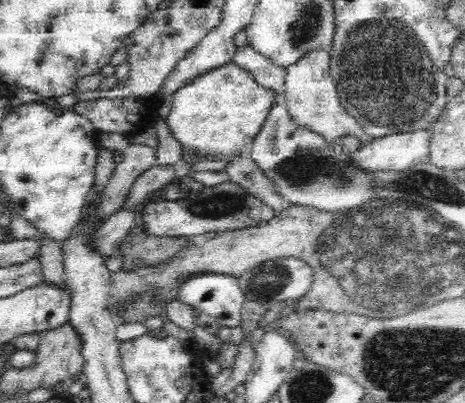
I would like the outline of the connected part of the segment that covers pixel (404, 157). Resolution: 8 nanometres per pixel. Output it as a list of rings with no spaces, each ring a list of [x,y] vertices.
[[[429,129],[370,139],[362,149],[349,154],[349,164],[362,174],[402,172],[418,162],[429,162],[428,141]]]

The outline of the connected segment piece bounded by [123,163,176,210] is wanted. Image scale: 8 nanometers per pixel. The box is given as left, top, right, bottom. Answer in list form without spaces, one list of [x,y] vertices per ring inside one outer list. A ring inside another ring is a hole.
[[[156,163],[152,168],[149,168],[136,178],[136,182],[134,182],[123,206],[139,210],[148,201],[148,196],[151,192],[160,190],[175,178],[174,165],[159,166]]]

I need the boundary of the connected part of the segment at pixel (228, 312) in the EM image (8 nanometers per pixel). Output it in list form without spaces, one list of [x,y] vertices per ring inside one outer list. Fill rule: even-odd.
[[[192,276],[182,284],[178,298],[198,312],[214,316],[216,322],[220,322],[222,326],[240,326],[245,296],[239,280],[234,276]]]

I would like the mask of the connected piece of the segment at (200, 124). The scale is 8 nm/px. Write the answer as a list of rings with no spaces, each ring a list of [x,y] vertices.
[[[230,62],[176,90],[165,121],[172,136],[192,154],[228,160],[246,153],[274,106],[274,90],[262,87],[255,75]]]

